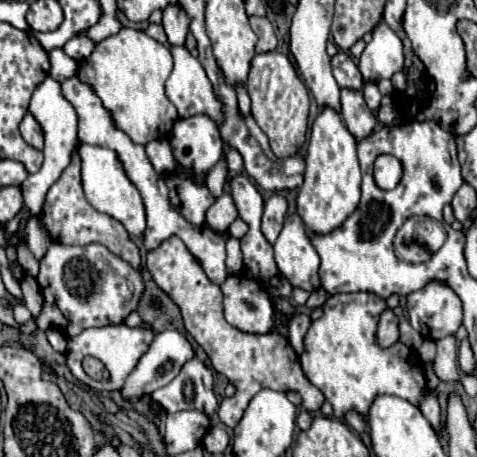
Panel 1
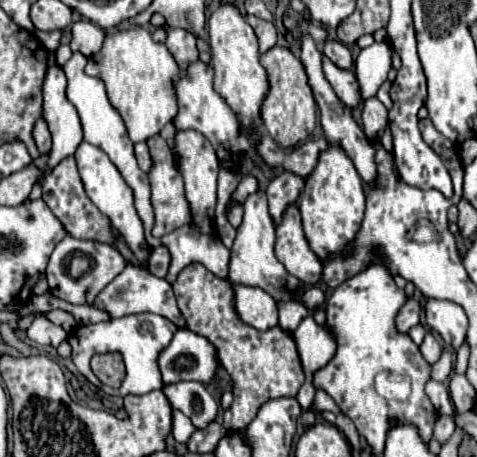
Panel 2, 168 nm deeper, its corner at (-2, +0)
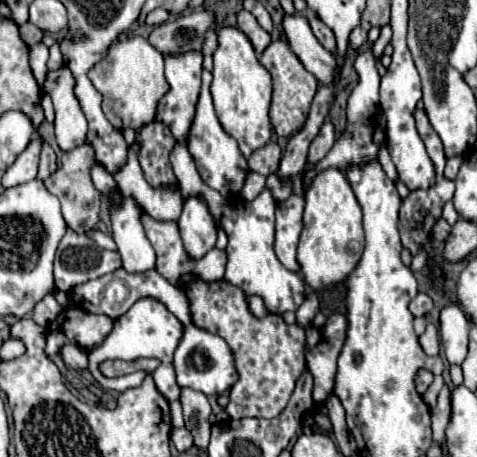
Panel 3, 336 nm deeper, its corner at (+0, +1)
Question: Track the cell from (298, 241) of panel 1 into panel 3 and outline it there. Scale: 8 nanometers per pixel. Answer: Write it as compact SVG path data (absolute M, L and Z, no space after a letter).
M290 195L286 201L280 201L276 207L274 251L280 263L294 273L300 271L300 263L296 259L296 247L302 231L302 209L304 209L304 197L298 195Z

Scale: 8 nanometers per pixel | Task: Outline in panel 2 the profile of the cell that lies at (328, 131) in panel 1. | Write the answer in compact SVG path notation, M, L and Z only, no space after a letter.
M330 146L320 154L320 160L314 172L306 178L306 188L298 200L304 234L318 260L326 262L332 254L350 252L364 218L364 204L364 186L354 164L338 146Z

